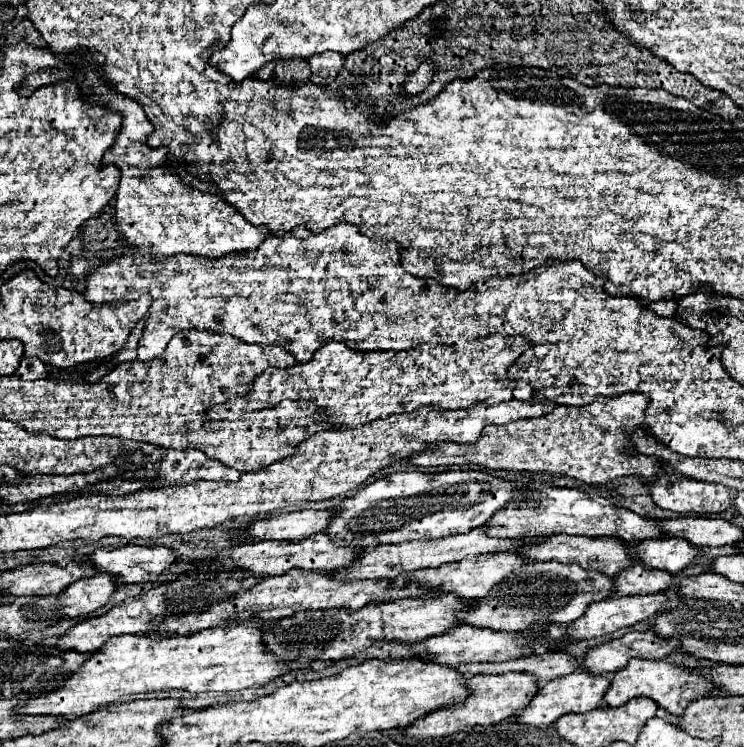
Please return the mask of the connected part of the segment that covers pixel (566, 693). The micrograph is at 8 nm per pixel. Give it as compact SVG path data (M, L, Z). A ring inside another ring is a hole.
M575 672L575 674L567 674L567 676L561 676L561 678L555 678L555 680L551 680L545 686L539 688L535 698L531 698L529 706L525 706L521 714L517 714L515 722L523 724L523 726L533 726L533 728L545 730L557 718L561 718L561 716L565 716L569 712L583 714L583 712L599 708L607 688L609 688L609 680L603 674L595 676L595 674L587 674L587 672Z

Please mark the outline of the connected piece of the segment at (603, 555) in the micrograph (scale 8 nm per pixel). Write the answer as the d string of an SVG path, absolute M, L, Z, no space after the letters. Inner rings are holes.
M553 534L553 536L547 536L547 542L541 542L539 546L523 546L523 550L515 550L515 552L527 554L527 558L535 558L535 560L543 560L543 562L557 560L563 564L579 564L585 570L595 570L595 572L607 574L609 578L631 564L629 546L617 538L589 538L589 536Z

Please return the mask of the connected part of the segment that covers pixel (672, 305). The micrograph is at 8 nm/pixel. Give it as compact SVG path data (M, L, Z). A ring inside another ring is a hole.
M667 300L667 302L655 302L655 304L649 304L649 308L659 314L659 316L675 316L675 310L677 310L677 300Z

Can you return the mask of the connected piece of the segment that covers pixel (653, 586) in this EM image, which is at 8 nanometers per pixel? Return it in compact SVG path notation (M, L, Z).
M635 562L631 570L623 570L623 574L617 574L613 582L615 582L615 594L619 596L657 594L669 586L671 574L657 568L649 568L641 562Z

